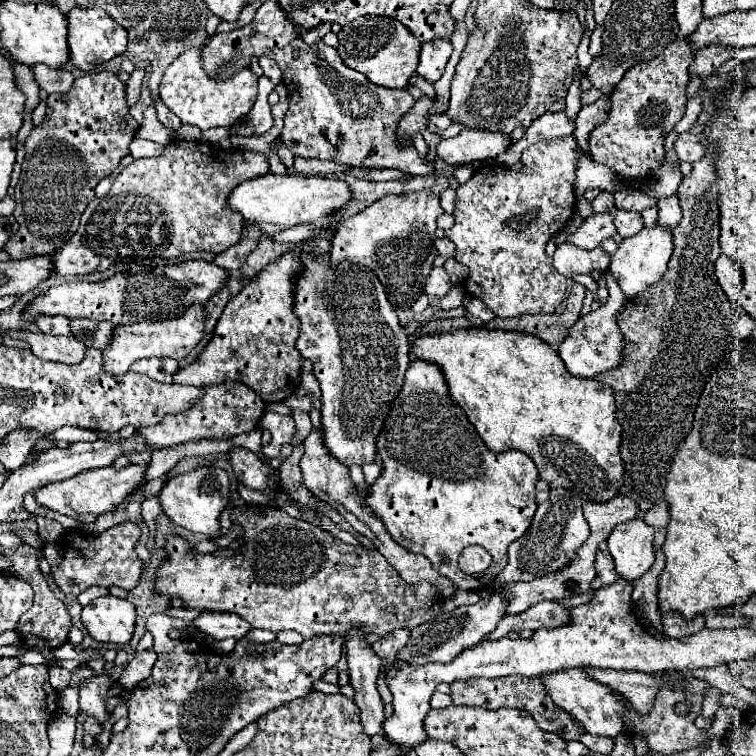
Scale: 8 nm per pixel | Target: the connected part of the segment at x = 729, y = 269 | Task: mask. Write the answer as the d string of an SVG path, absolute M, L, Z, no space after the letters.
M721 254L715 262L715 276L717 276L721 288L725 290L725 294L731 300L739 300L739 292L741 292L741 286L743 286L741 270L737 270L735 264L729 258L725 258L725 254Z

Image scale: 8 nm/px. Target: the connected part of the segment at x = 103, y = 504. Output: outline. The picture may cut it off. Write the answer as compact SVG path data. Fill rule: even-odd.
M129 464L121 470L113 468L113 466L107 466L107 468L93 468L93 470L85 470L69 480L63 480L63 482L53 482L49 486L43 486L37 494L37 504L39 506L45 506L45 508L51 508L59 514L67 514L75 520L79 518L85 518L85 516L91 516L97 518L101 514L107 514L107 512L115 512L119 508L119 504L125 502L125 498L129 494L133 494L141 484L143 484L143 478L145 478L145 472L147 472L147 466L149 464Z

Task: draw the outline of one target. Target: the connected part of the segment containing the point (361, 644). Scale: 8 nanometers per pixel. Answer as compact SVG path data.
M353 630L349 638L345 638L347 646L347 666L351 686L355 688L355 704L361 710L361 726L365 736L375 736L381 732L385 714L383 702L377 692L377 674L381 666L381 658L371 652L371 644L363 640L365 634L361 630Z

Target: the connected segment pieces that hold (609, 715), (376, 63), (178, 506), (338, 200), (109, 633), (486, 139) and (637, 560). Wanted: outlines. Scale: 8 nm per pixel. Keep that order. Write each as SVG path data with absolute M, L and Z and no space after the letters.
M579 668L557 670L557 672L541 676L541 680L547 688L547 694L553 698L555 706L573 714L589 734L615 738L619 732L623 732L621 714L625 712L625 704L621 704L621 698L615 696L609 688L601 686L599 682L593 682L583 670L579 670Z
M359 16L339 32L337 52L343 62L365 74L373 84L383 88L407 88L409 78L415 74L419 64L421 42L401 22L387 16Z
M197 468L169 480L159 492L159 500L165 514L177 526L183 526L185 530L191 530L191 532L205 534L209 538L219 538L221 536L219 516L229 504L229 480L225 470L221 468Z
M265 174L261 178L241 182L241 186L237 186L237 190L233 190L233 194L229 196L229 206L233 206L233 210L241 212L241 216L247 220L271 222L271 224L289 228L289 226L297 226L297 224L315 222L333 212L339 212L349 204L351 198L353 198L351 188L341 178L335 178L335 176Z
M103 596L87 604L81 612L81 622L89 636L105 644L127 644L135 630L135 606L129 600Z
M463 128L455 138L441 140L437 156L449 164L467 164L475 160L489 160L511 146L511 136L503 132L485 132L477 128Z
M633 518L619 524L607 538L609 552L615 560L615 570L625 580L643 576L655 562L653 534L655 530L643 518Z

